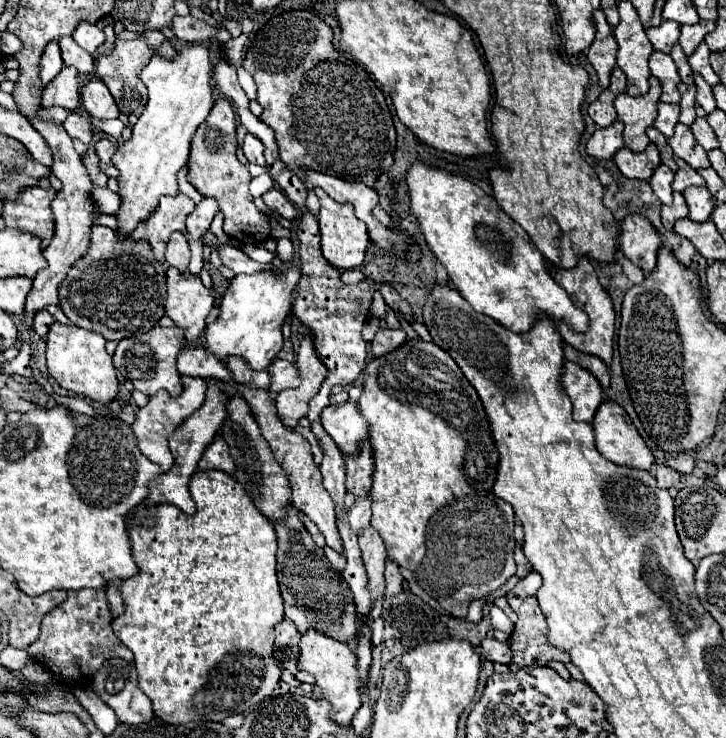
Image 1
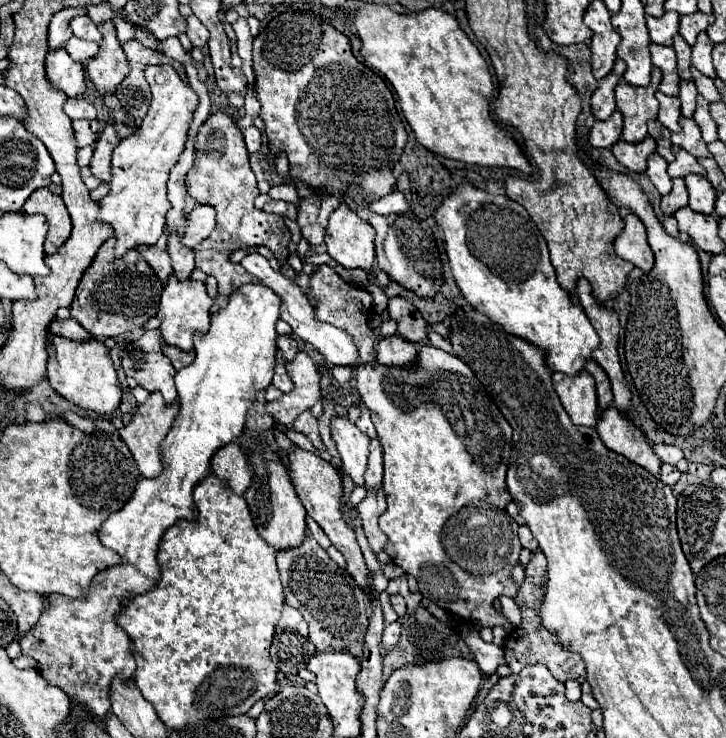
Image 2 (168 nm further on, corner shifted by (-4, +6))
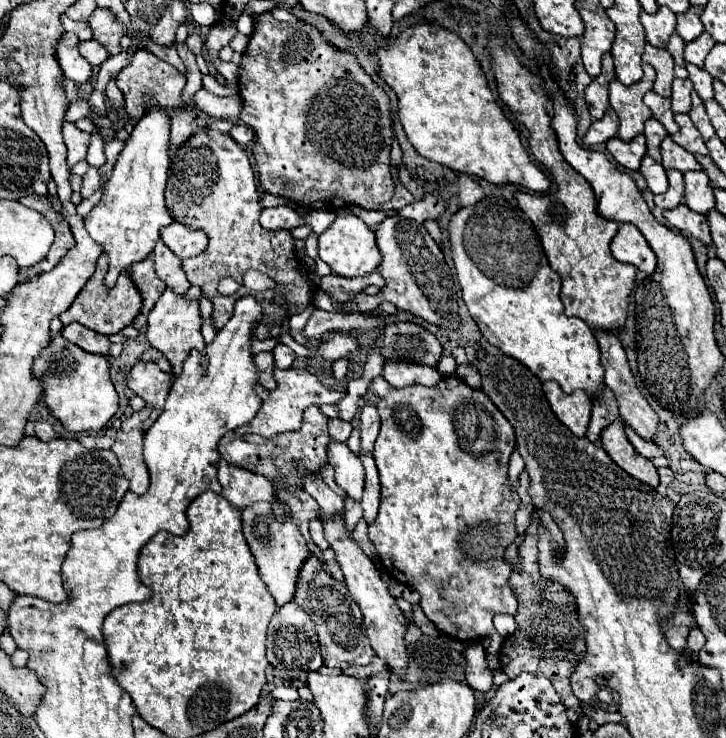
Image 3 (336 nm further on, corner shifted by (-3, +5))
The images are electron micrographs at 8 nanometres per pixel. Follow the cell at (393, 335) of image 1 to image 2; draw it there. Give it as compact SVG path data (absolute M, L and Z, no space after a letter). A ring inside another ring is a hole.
M397 334L381 338L377 344L377 362L383 366L411 368L417 364L417 346L405 344L405 340L401 340Z

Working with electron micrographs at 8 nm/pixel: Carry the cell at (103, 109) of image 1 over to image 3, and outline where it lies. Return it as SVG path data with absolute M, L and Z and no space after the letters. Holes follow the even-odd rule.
M96 9L90 17L90 27L94 31L94 39L104 45L110 55L120 53L120 37L124 35L124 27L112 17L108 9Z

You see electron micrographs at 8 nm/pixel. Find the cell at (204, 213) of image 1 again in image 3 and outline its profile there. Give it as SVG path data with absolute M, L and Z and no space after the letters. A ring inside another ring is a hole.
M172 221L168 227L160 231L160 235L162 235L162 241L180 259L188 259L202 253L202 249L206 249L206 243L208 243L206 233L200 233L200 229L192 229L180 221Z

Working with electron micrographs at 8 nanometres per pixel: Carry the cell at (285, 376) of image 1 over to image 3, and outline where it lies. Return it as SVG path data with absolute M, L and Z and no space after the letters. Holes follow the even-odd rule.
M268 351L266 353L258 353L254 361L256 361L258 369L260 369L260 385L264 385L268 391L276 389L276 379L274 379L276 365L274 365L272 353L268 353Z

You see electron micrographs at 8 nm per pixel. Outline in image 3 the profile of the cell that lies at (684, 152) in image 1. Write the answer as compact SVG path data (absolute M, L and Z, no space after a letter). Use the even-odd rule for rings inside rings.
M676 115L674 119L676 119L676 123L680 125L680 131L678 131L676 135L670 135L672 141L678 143L680 147L688 149L688 151L694 153L694 155L696 155L696 153L700 153L700 155L708 155L708 149L706 149L704 141L702 141L698 129L694 127L692 119L690 119L688 115Z

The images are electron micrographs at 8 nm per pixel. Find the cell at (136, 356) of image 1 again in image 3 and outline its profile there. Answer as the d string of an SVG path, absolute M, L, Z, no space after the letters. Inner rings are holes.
M136 361L132 371L128 373L126 383L136 395L140 395L148 405L154 407L150 417L144 423L148 429L164 409L166 395L170 393L170 387L172 387L172 377L160 371L154 361Z

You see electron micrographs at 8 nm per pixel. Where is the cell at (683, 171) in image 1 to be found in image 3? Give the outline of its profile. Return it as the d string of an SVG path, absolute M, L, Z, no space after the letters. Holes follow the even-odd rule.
M670 137L662 141L662 165L664 169L676 169L676 171L700 171L702 165L694 159L694 155L680 145L676 145Z

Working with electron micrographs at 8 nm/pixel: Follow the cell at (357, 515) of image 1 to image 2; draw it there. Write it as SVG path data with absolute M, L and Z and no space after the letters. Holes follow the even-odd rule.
M369 438L369 466L365 472L365 488L379 488L383 480L383 450L377 438Z

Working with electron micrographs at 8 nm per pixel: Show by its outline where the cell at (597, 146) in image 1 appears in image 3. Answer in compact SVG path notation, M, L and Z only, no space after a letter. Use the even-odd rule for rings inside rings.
M608 109L604 113L604 117L600 121L594 121L584 137L586 145L596 145L596 143L606 143L608 139L612 139L618 133L618 117L612 109Z

